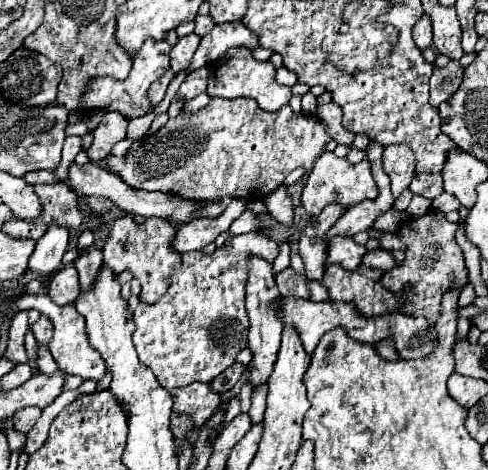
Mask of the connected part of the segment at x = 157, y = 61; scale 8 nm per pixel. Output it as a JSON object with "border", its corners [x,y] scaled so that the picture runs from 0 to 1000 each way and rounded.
{"border":[[[297,85],[293,98],[285,102],[285,111],[277,111],[273,145],[256,170],[236,170],[223,162],[182,170],[182,179],[174,183],[174,196],[166,204],[162,234],[166,238],[191,238],[191,234],[244,238],[256,255],[273,255],[273,251],[314,238],[301,191],[318,170],[326,170],[346,149],[346,106],[350,106],[350,98],[338,85]]]}

